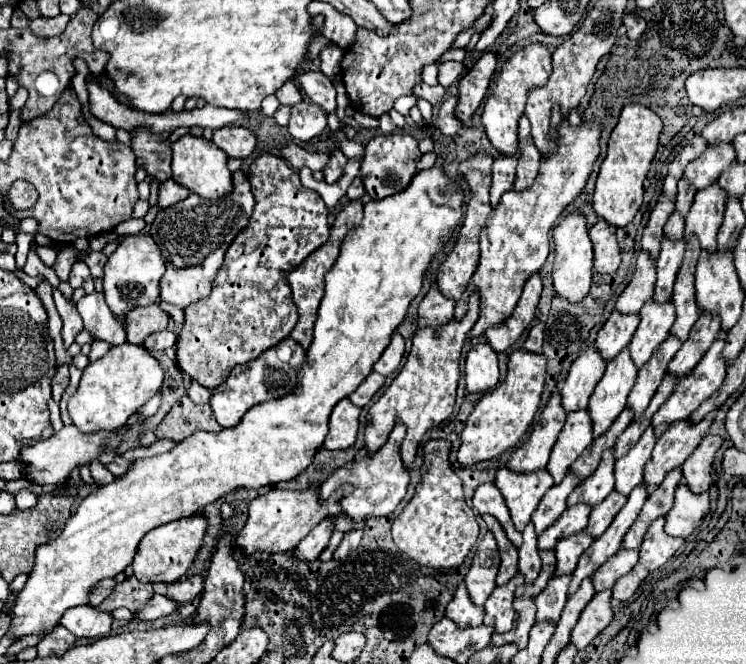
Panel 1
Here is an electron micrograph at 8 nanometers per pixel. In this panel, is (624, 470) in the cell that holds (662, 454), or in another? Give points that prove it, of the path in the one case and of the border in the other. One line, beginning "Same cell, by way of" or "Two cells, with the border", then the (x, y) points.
Two cells, with the border (644, 482), (644, 468), (645, 465), (649, 462), (649, 459), (651, 458), (653, 449), (655, 448), (658, 438)

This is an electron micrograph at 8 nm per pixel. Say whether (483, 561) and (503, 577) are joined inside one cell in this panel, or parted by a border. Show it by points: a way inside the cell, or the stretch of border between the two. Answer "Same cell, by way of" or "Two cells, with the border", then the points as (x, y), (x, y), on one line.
Two cells, with the border (489, 530), (494, 533), (499, 548), (499, 553), (501, 556), (501, 564), (496, 578), (496, 586)

